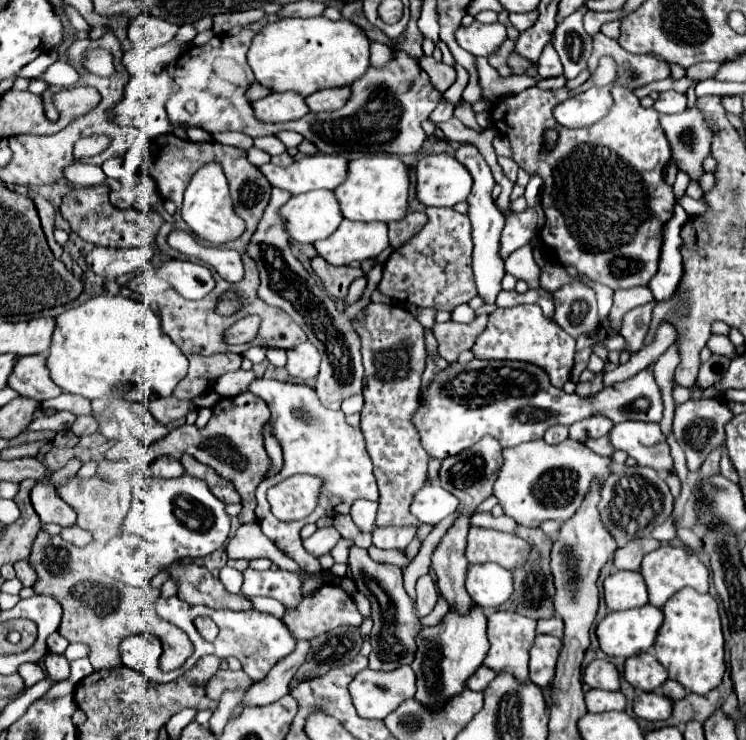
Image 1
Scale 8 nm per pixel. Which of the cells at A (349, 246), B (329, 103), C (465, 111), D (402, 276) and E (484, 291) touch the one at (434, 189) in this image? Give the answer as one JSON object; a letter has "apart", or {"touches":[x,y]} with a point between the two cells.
{"A":"apart","B":"apart","C":"apart","D":{"touches":[439,206]},"E":{"touches":[469,174]}}

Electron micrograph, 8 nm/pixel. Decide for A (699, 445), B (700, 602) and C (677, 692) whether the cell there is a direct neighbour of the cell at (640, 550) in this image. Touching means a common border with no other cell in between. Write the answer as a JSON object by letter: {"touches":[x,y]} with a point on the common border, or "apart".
{"A":"apart","B":"apart","C":"apart"}

